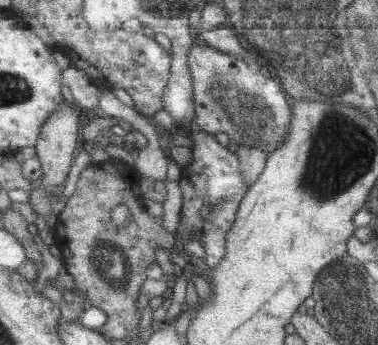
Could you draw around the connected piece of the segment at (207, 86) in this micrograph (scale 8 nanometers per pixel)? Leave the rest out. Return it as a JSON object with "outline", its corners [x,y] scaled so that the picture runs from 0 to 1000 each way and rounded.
{"outline":[[[529,110],[521,125],[508,122],[497,139],[497,206],[511,246],[513,357],[529,380],[561,394],[569,386],[595,386],[606,409],[619,409],[627,423],[680,429],[704,443],[704,455],[757,403],[767,357],[762,275],[728,235],[698,226],[646,174],[558,139]]]}

